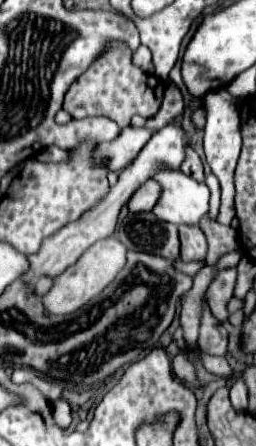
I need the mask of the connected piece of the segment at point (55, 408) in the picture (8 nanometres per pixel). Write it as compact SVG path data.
M56 400L52 402L52 414L54 414L54 420L62 426L62 428L68 428L72 424L72 410L70 410L70 404L66 400Z

